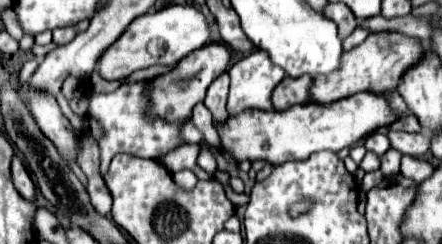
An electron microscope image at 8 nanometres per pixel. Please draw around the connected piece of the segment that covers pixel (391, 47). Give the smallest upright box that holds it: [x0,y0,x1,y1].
[314,31,426,103]

